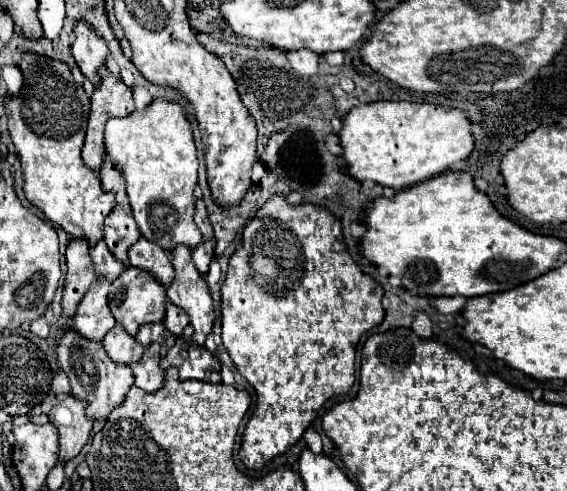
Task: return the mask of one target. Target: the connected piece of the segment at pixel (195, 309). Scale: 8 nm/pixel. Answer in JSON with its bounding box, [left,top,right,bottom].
[167,246,215,346]

